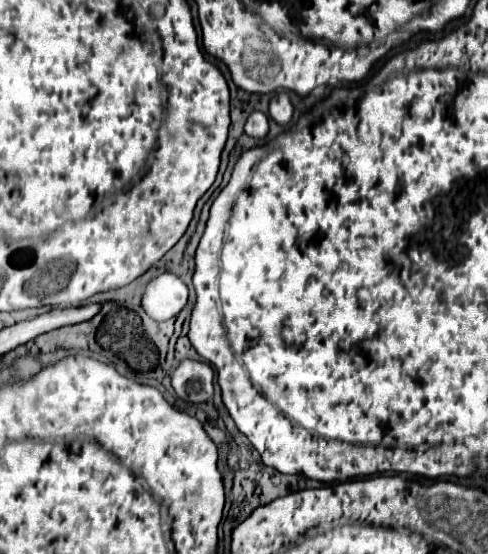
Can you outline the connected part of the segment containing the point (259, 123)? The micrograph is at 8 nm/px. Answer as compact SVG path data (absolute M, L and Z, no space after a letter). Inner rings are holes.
M253 112L245 124L245 134L251 138L265 138L269 132L269 122L263 112Z

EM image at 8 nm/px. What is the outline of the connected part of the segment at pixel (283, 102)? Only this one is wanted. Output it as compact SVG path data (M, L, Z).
M279 92L271 98L271 104L269 104L269 114L271 118L279 124L279 126L287 126L293 118L293 106L289 102L289 96L285 92Z

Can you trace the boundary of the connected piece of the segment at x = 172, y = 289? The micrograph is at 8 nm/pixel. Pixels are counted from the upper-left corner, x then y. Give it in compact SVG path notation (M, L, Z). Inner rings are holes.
M165 272L147 284L141 304L153 320L161 322L179 314L185 302L187 302L187 286L175 274Z

